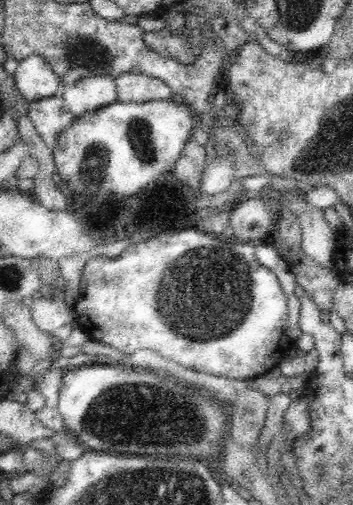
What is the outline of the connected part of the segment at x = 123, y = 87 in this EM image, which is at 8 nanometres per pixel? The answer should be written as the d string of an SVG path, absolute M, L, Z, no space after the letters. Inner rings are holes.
M136 72L117 76L116 97L122 103L147 103L155 100L170 100L173 92L162 80Z

